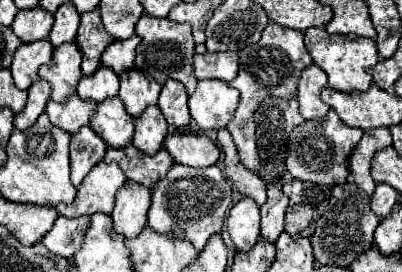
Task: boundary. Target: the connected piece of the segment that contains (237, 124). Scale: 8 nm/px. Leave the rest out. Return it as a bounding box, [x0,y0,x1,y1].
[227,22,313,176]

